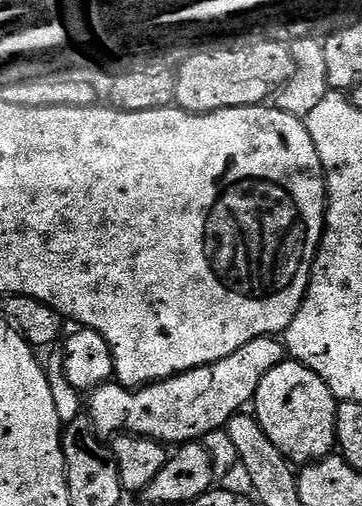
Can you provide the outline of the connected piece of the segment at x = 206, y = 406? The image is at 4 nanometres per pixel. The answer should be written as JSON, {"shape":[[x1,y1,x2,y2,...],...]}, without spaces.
{"shape":[[273,336,252,338,248,342,244,342,244,346,240,346,232,354,228,354,228,358,220,358,211,364,169,376,166,380,157,380,154,384,144,384,141,388,126,388,117,382,101,384,89,393,88,415,95,430,103,438,110,438,115,434,146,436,149,440,157,440,166,446,171,446,170,444,181,446,198,442,213,431,225,429,228,421,253,401,264,374,268,374,268,370,281,364,283,360,287,359,287,356,288,353,281,339]]}

